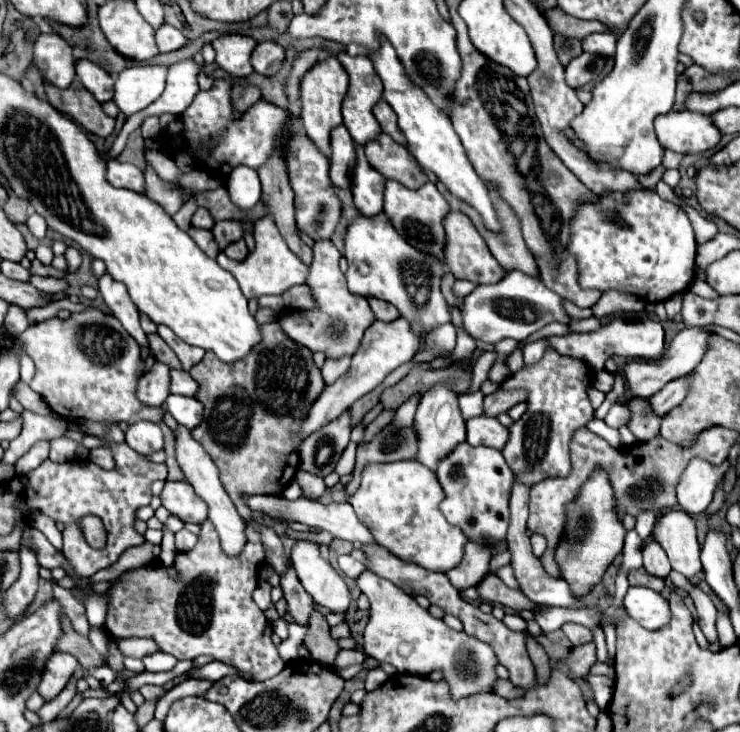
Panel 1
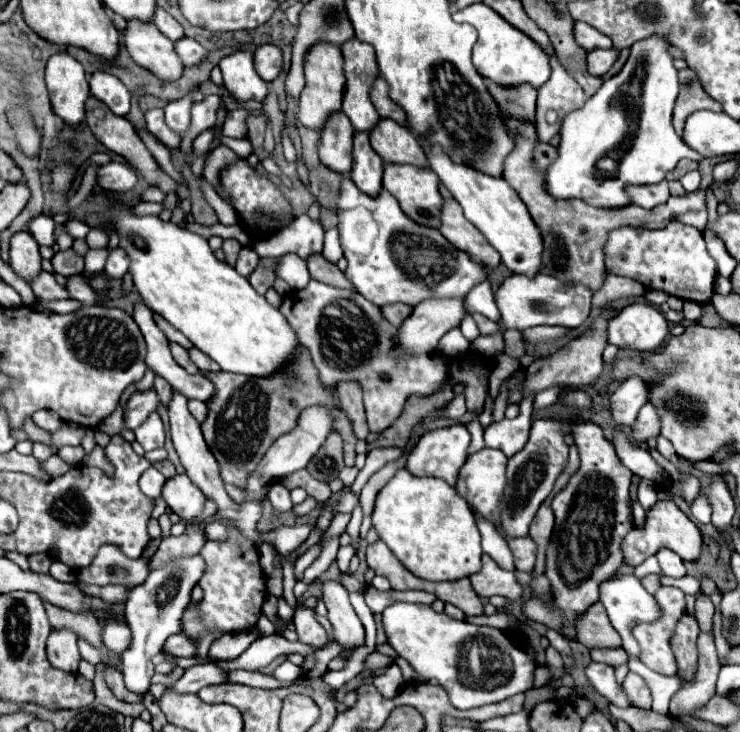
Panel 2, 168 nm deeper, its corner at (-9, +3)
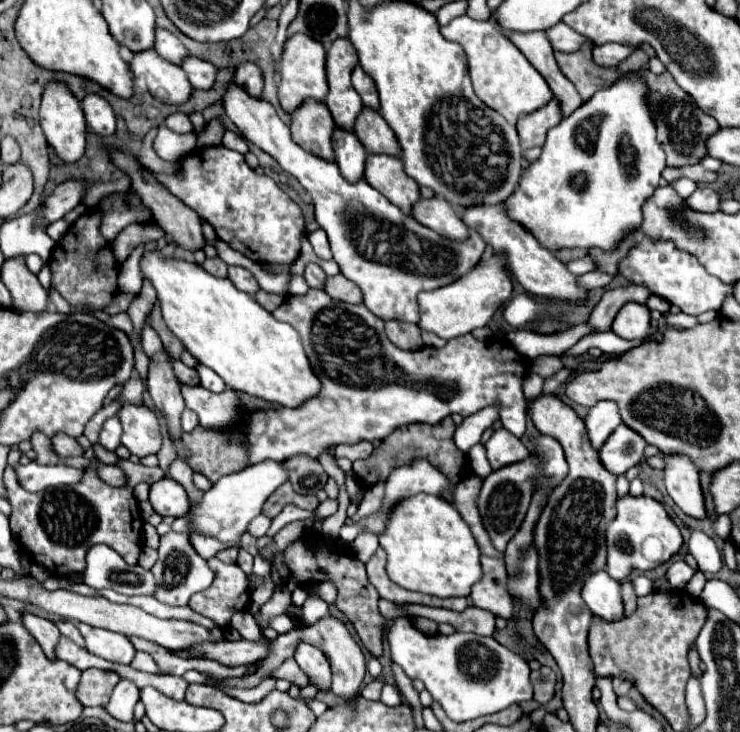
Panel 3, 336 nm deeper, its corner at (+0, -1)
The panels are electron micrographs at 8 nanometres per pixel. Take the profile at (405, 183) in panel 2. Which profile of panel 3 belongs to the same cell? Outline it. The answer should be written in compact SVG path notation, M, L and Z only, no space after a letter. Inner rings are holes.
M368 154L364 180L368 180L372 188L382 192L406 216L412 216L412 208L420 200L420 186L414 178L408 178L400 158Z

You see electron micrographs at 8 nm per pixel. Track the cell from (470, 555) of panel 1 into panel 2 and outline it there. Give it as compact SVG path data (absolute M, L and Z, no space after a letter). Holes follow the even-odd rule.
M483 556L483 568L481 572L471 576L471 584L479 596L491 598L491 596L503 596L513 602L521 600L523 588L517 582L515 572L507 572L497 566L497 562L491 556Z

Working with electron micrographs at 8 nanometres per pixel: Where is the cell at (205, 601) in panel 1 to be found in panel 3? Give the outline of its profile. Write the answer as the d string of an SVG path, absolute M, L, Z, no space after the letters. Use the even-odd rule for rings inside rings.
M208 558L208 566L214 570L214 582L210 588L196 592L190 600L190 608L210 620L220 628L228 628L232 616L238 610L250 608L248 580L240 566L224 564L216 558Z

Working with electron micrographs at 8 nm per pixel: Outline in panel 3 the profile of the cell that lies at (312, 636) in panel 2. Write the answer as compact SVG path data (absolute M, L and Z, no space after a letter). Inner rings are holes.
M300 642L296 648L296 654L294 654L294 660L310 676L310 684L318 686L320 690L330 688L330 664L322 650L318 650L312 644Z

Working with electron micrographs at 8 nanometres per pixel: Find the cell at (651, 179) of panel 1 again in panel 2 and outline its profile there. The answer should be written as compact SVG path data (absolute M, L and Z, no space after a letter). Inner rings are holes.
M681 160L679 164L677 164L677 168L673 170L673 172L669 172L669 176L667 176L667 180L679 180L685 172L689 172L689 170L697 170L697 162L693 162L693 160Z

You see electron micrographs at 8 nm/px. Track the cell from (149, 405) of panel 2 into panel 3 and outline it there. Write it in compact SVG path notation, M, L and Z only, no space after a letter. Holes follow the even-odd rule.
M112 416L104 422L102 432L100 432L100 444L108 450L116 450L120 446L120 436L122 436L122 424L118 416Z

